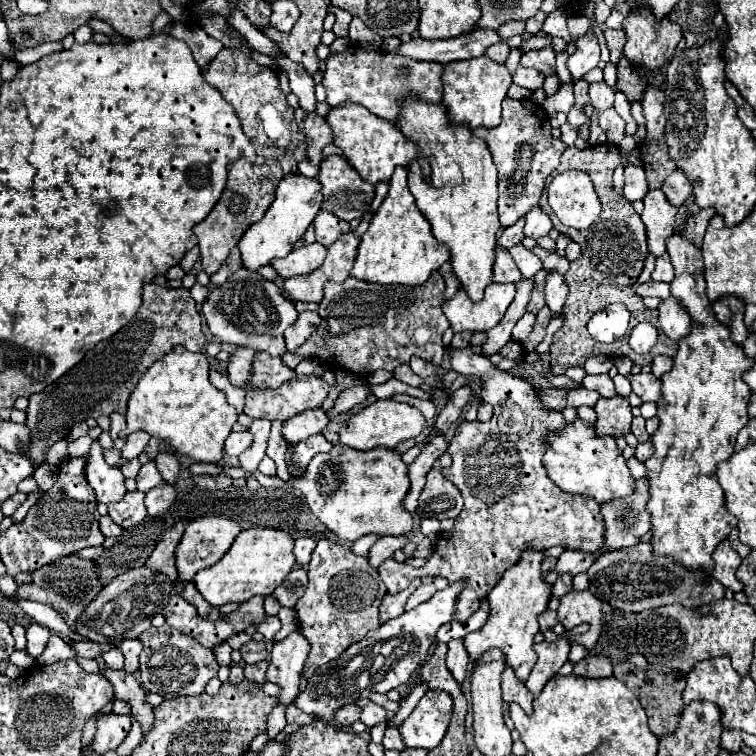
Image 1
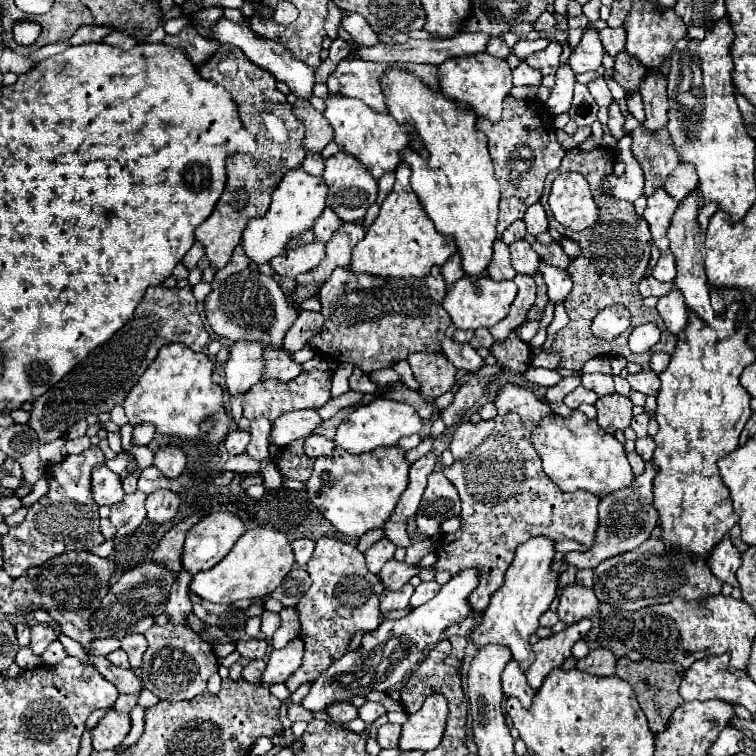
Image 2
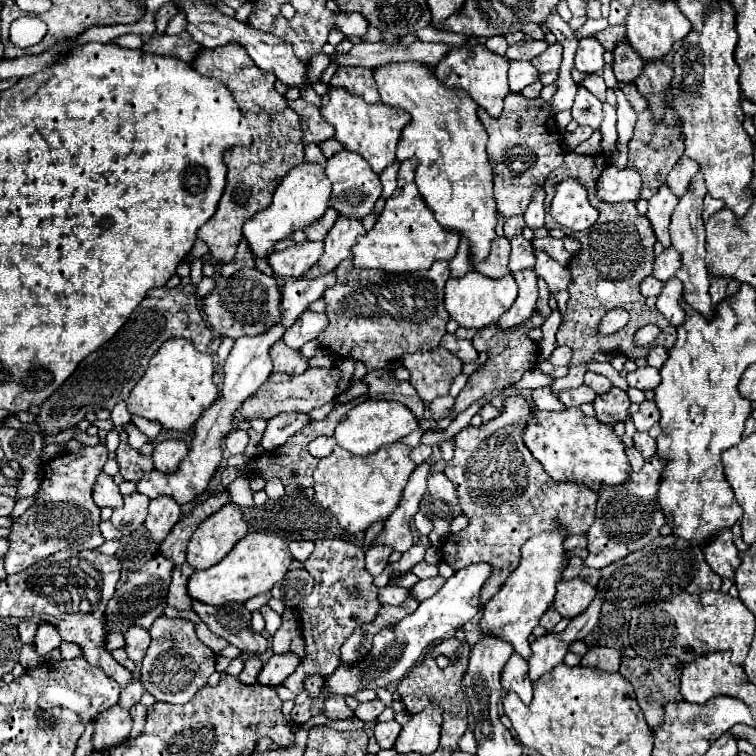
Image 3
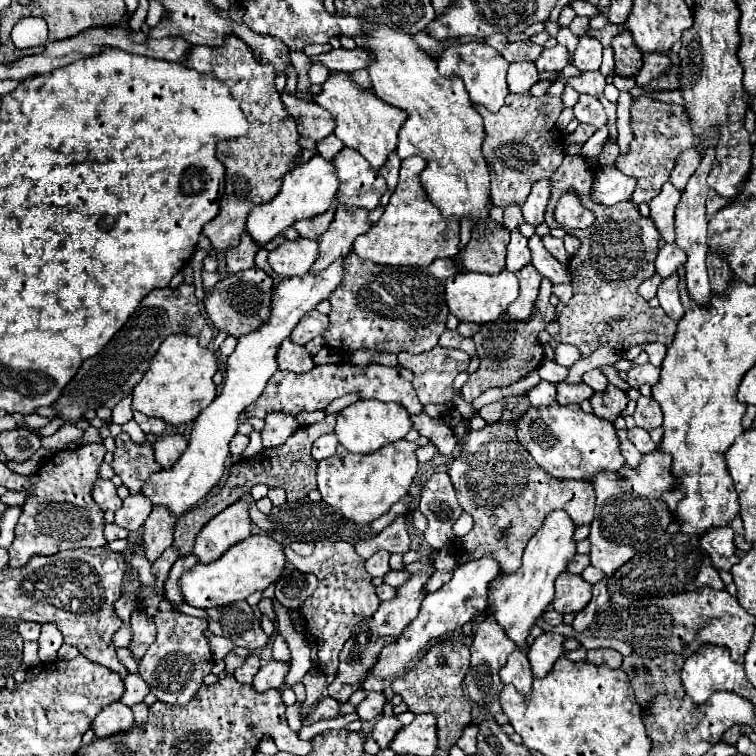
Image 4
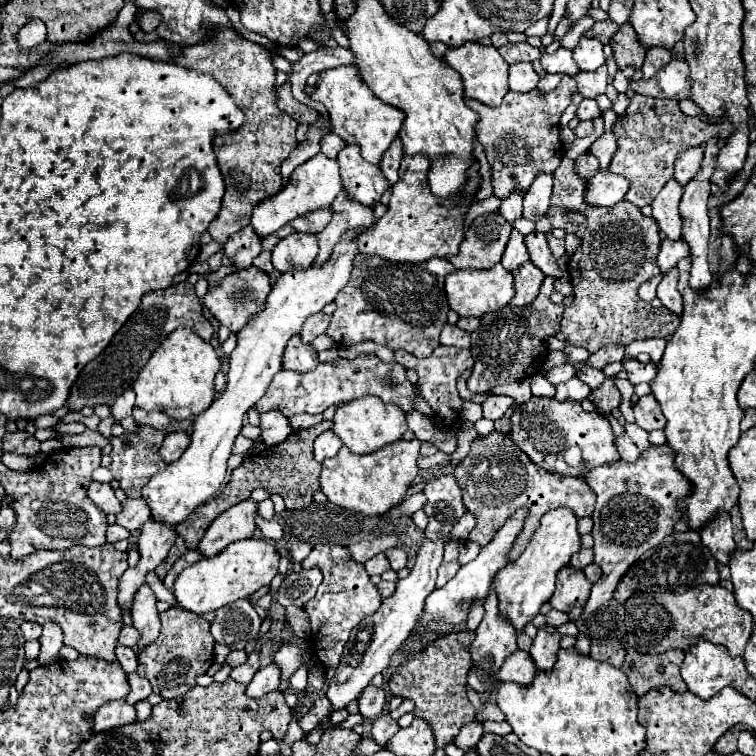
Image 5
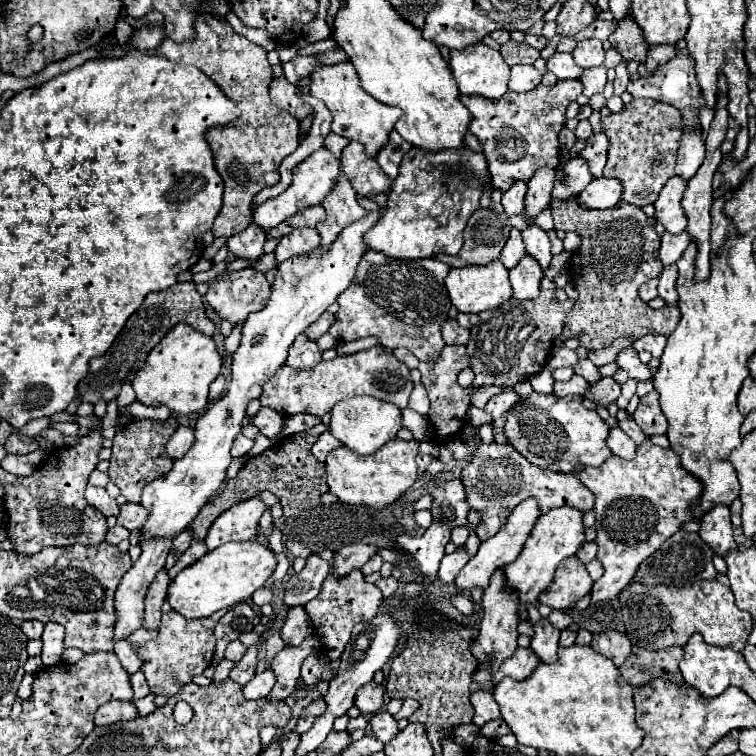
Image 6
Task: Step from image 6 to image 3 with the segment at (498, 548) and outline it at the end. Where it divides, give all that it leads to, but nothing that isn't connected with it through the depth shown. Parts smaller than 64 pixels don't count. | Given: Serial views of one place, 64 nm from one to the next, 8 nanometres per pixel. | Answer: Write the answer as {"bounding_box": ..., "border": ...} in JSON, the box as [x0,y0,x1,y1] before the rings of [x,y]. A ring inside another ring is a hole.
{"bounding_box":[326,562,492,696],"border":[[[486,562],[470,564],[466,568],[456,570],[454,576],[450,576],[434,596],[420,602],[418,610],[412,616],[406,616],[396,628],[388,628],[376,634],[374,650],[368,660],[364,660],[364,664],[356,664],[356,668],[344,668],[344,664],[338,666],[336,672],[326,678],[328,690],[332,694],[348,696],[364,688],[374,690],[378,686],[390,686],[394,682],[400,682],[434,642],[438,642],[442,636],[450,636],[454,630],[462,628],[472,616],[476,616],[476,612],[482,608],[480,590],[490,578],[490,574],[492,566]]]}

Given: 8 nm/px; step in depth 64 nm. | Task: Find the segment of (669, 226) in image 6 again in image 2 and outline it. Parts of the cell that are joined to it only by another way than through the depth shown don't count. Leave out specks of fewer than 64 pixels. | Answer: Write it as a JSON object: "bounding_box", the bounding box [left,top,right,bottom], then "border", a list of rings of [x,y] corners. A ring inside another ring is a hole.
{"bounding_box":[644,188,678,252],"border":[[[658,188],[652,196],[648,196],[648,206],[646,206],[646,212],[644,212],[644,220],[650,224],[652,240],[662,252],[668,250],[666,230],[670,226],[670,218],[674,214],[676,206],[678,204],[674,202],[674,198],[664,188]]]}

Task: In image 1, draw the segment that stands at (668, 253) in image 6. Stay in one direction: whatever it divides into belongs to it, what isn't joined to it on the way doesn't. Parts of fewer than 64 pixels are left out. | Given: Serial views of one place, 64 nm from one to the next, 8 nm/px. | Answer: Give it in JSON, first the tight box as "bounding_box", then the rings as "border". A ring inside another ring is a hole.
{"bounding_box":[652,254,674,282],"border":[[[664,254],[656,260],[656,268],[652,272],[652,280],[656,282],[670,282],[674,278],[674,268],[672,268],[672,262],[670,262],[670,256]]]}

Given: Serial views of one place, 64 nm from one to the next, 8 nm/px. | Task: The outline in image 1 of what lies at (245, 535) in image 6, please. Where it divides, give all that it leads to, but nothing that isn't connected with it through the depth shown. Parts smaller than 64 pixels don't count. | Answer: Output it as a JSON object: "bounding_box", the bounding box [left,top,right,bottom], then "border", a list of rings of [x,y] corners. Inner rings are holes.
{"bounding_box":[176,516,242,582],"border":[[[206,516],[206,518],[198,518],[198,520],[190,522],[176,548],[176,566],[178,566],[180,580],[190,582],[200,570],[214,566],[230,550],[232,542],[236,540],[236,536],[240,532],[242,532],[240,524],[226,516]]]}

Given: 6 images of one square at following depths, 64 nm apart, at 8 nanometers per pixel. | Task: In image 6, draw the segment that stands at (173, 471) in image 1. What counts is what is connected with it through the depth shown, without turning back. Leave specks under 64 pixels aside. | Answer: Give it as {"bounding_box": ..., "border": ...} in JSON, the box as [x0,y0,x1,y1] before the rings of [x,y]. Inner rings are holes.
{"bounding_box":[166,426,194,460],"border":[[[180,426],[176,432],[174,432],[174,436],[172,436],[172,440],[168,442],[168,446],[166,446],[166,452],[168,452],[168,456],[174,456],[174,460],[176,458],[182,458],[190,448],[192,448],[192,444],[194,444],[194,430],[190,428],[190,426]]]}

